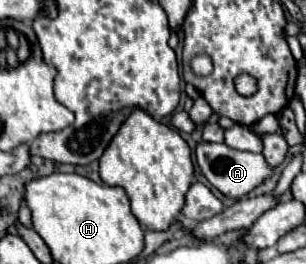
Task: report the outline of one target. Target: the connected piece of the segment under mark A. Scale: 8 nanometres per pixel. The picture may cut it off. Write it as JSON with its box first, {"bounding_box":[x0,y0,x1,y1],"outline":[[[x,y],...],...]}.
{"bounding_box":[197,142,273,198],"outline":[[[199,142],[197,150],[197,164],[201,168],[201,172],[205,174],[205,178],[225,196],[229,198],[243,198],[247,196],[253,188],[257,188],[259,184],[263,184],[267,178],[273,176],[273,168],[267,164],[263,154],[253,154],[253,152],[243,152],[243,150],[235,150],[227,144],[205,144]]]}

